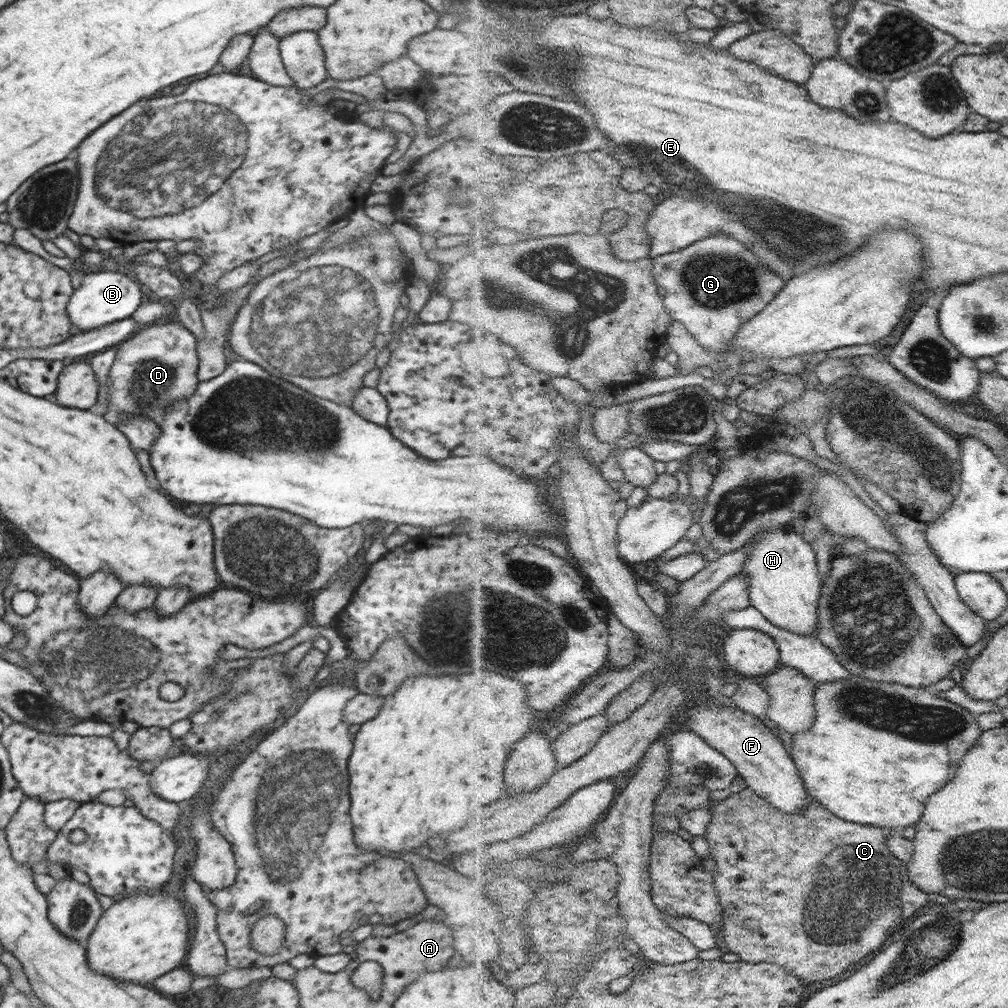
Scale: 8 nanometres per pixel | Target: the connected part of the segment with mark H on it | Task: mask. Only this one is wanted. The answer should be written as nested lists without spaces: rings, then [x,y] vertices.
[[[790,526],[765,532],[753,544],[743,572],[750,581],[751,603],[774,624],[801,635],[817,634],[825,578],[817,550],[804,534],[798,534]]]

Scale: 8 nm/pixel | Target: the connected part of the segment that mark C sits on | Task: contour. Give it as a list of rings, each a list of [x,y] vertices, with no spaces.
[[[751,787],[745,791],[732,794],[728,799],[720,799],[710,802],[713,821],[710,825],[707,839],[711,844],[711,852],[716,866],[716,886],[719,889],[724,907],[725,925],[719,929],[723,947],[733,951],[742,959],[751,963],[776,963],[788,967],[796,976],[805,979],[806,982],[822,982],[840,976],[848,968],[854,967],[866,959],[868,955],[876,952],[884,946],[884,942],[896,931],[902,930],[902,925],[908,918],[916,916],[916,910],[922,908],[928,900],[928,893],[916,886],[911,879],[908,866],[904,864],[889,845],[889,838],[897,833],[894,828],[884,828],[873,824],[860,824],[846,820],[831,811],[820,799],[812,797],[811,806],[805,815],[790,814],[780,810],[771,801],[766,800],[756,793]]]

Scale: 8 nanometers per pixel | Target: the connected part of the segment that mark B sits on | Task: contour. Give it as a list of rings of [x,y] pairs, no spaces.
[[[93,272],[85,274],[79,288],[74,289],[68,302],[68,319],[80,332],[88,332],[112,322],[131,318],[142,304],[142,292],[138,282],[117,272]]]

